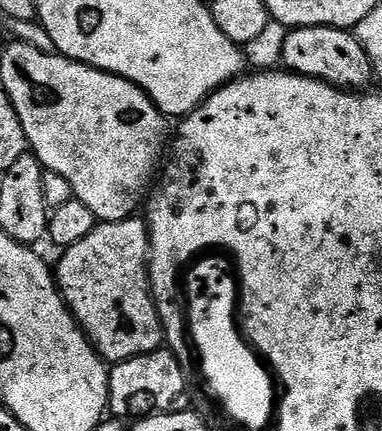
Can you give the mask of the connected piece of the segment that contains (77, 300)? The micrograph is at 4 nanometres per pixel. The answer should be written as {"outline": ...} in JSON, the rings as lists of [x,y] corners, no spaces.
{"outline":[[[132,218],[130,220],[122,220],[121,222],[113,222],[112,224],[96,223],[93,231],[85,238],[81,238],[81,242],[77,242],[73,246],[69,246],[60,256],[59,268],[54,269],[55,279],[59,285],[59,293],[63,295],[63,300],[75,316],[76,322],[82,328],[83,333],[87,335],[91,345],[95,347],[95,351],[103,357],[107,362],[118,362],[128,360],[134,356],[144,356],[150,352],[160,351],[164,347],[165,337],[163,335],[163,323],[159,320],[159,311],[155,309],[155,297],[151,295],[151,278],[149,275],[149,257],[151,255],[151,235],[147,233],[147,222],[143,218]]]}

